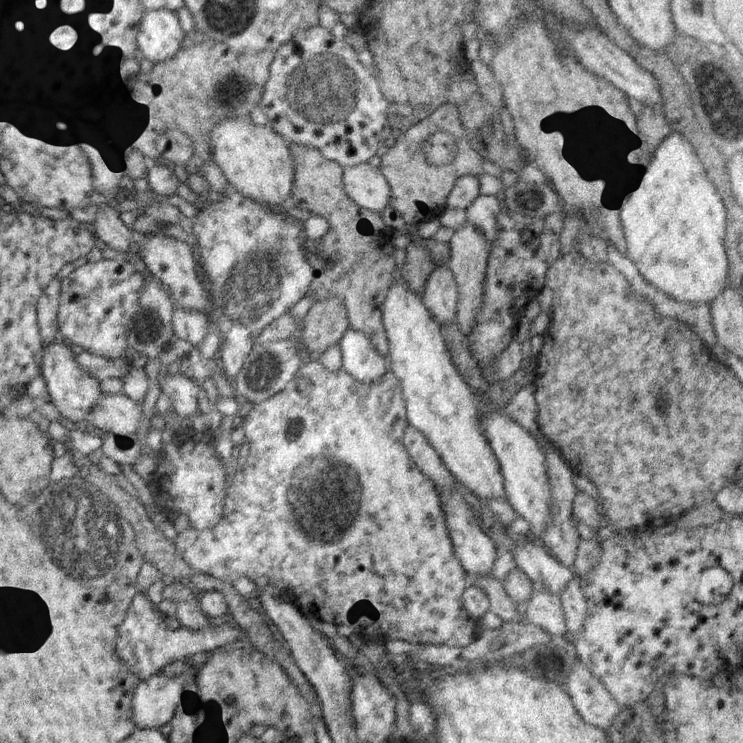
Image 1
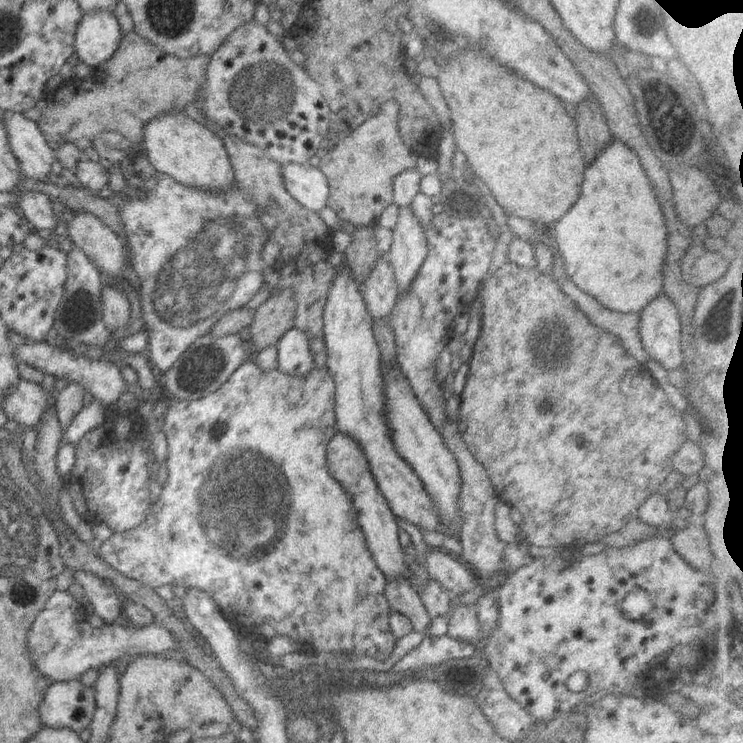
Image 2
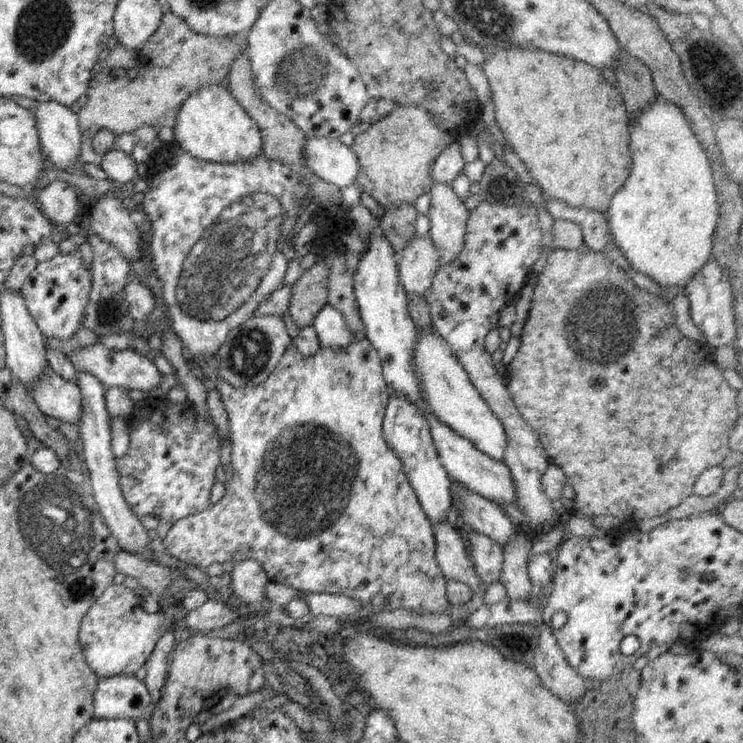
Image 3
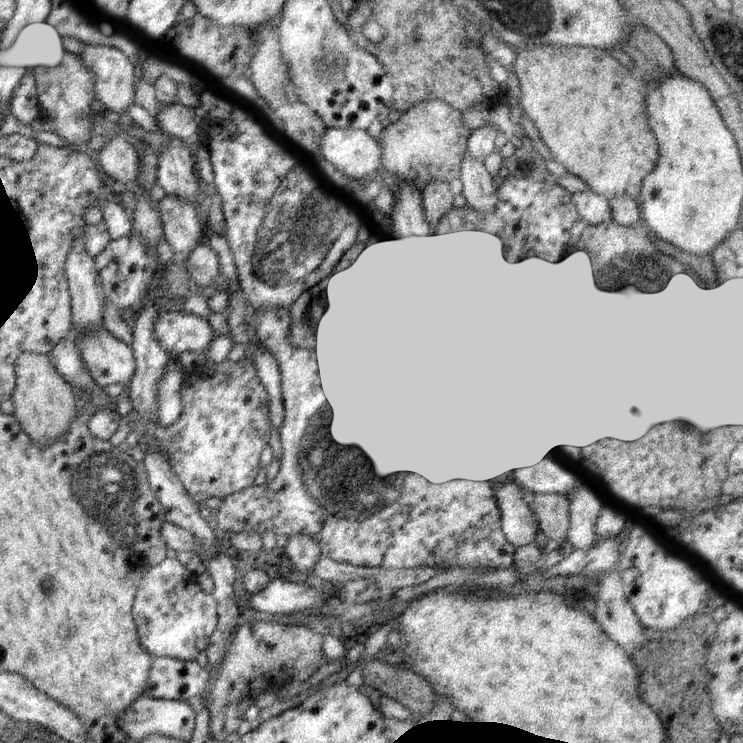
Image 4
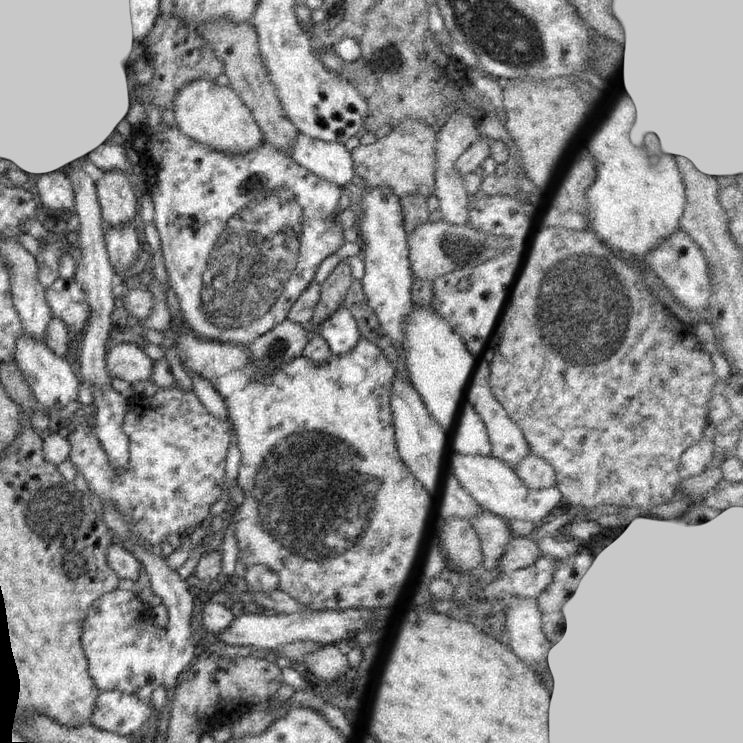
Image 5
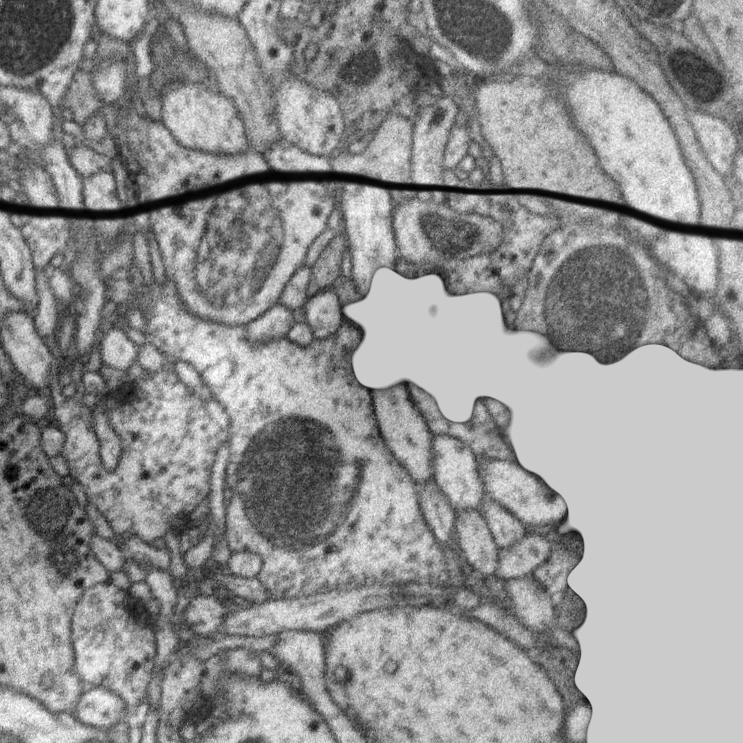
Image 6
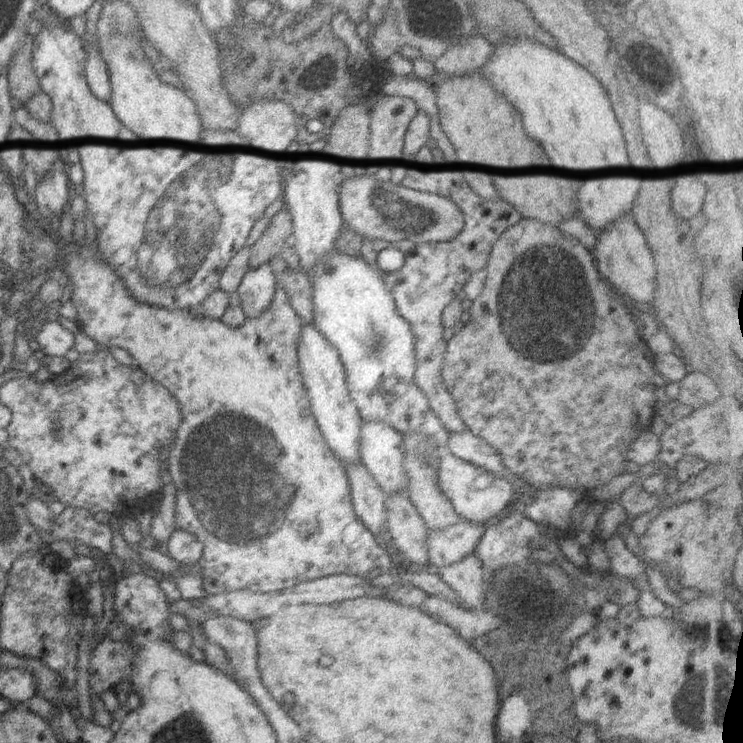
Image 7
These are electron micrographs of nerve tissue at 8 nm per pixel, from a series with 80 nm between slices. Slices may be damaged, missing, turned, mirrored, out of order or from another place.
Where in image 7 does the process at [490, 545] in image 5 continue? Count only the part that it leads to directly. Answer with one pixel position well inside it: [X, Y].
[421, 459]

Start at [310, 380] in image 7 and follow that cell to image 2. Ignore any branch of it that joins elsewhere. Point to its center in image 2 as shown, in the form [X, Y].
[346, 462]

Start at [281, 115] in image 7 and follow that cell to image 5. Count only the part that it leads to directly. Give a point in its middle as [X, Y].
[320, 104]

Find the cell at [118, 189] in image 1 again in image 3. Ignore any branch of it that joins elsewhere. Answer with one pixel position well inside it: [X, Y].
[58, 129]

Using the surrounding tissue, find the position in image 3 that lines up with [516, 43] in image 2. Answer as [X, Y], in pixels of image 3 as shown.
[559, 17]

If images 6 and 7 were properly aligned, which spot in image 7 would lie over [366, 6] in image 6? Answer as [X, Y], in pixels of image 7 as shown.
[332, 10]

